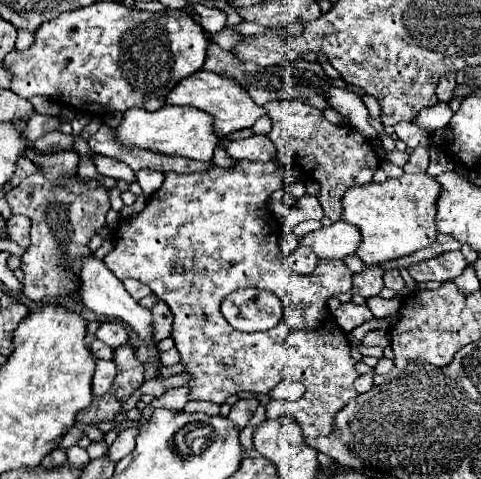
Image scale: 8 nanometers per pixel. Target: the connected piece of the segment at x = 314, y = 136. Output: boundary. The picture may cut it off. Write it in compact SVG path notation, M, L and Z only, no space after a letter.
M293 99L293 101L271 101L263 109L267 111L267 115L271 117L271 123L273 123L273 129L267 137L273 141L273 145L279 151L277 153L279 165L283 165L287 169L301 169L301 171L309 173L321 185L317 199L319 199L325 215L331 221L339 221L341 219L341 197L343 197L343 193L353 185L371 183L373 173L379 167L379 157L377 157L375 149L371 147L371 143L357 129L351 129L347 125L333 125L323 117L323 113L319 109L315 109L303 101L297 101L297 99Z

